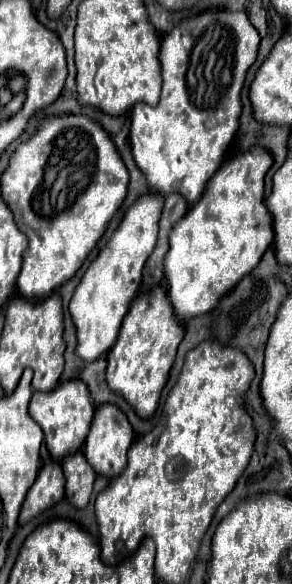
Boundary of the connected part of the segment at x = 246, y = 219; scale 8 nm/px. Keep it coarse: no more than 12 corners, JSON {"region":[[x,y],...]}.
{"region":[[270,153],[226,159],[172,227],[178,319],[212,311],[274,239]]}

